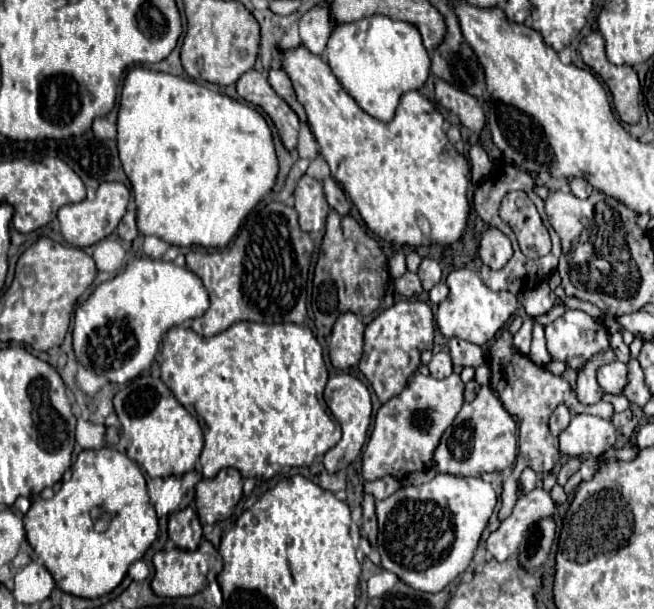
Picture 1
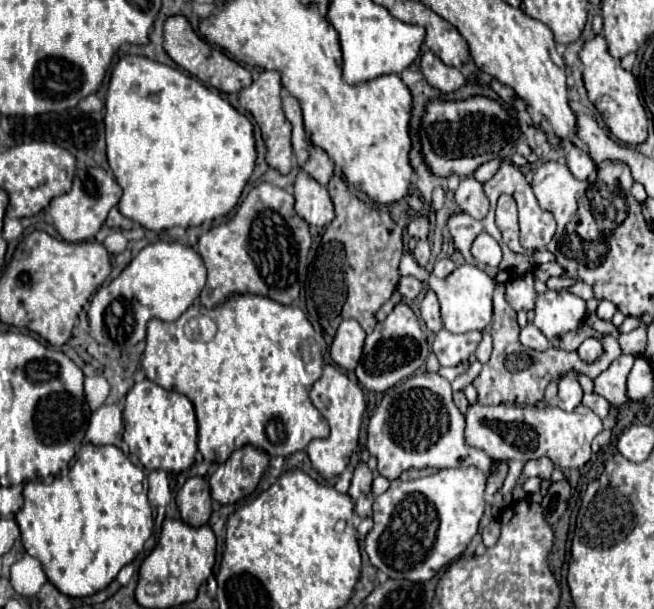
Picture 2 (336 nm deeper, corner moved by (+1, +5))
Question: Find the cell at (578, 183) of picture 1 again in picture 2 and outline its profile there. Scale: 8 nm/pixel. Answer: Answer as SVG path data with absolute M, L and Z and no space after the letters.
M576 145L568 151L566 161L568 161L568 167L576 179L588 179L588 175L596 169L596 163L590 159L590 155Z

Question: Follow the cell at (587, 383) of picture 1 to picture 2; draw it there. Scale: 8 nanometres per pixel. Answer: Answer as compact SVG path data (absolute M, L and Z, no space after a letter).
M620 355L618 359L614 359L610 363L610 367L606 371L602 371L594 379L594 385L596 385L594 391L614 407L620 407L628 401L628 397L626 397L626 377L632 369L632 363L634 363L632 355Z

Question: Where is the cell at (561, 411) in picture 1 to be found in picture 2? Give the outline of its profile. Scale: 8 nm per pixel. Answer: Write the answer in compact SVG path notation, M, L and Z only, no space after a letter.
M572 373L564 375L558 383L558 401L556 401L556 405L564 411L572 411L580 405L580 401L582 401L582 387L580 387L576 375L572 375Z

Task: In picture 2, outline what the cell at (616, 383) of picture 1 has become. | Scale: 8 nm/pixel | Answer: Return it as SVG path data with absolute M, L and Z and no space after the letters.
M586 339L582 345L580 345L580 357L584 361L596 361L598 357L602 355L602 343L598 339Z

